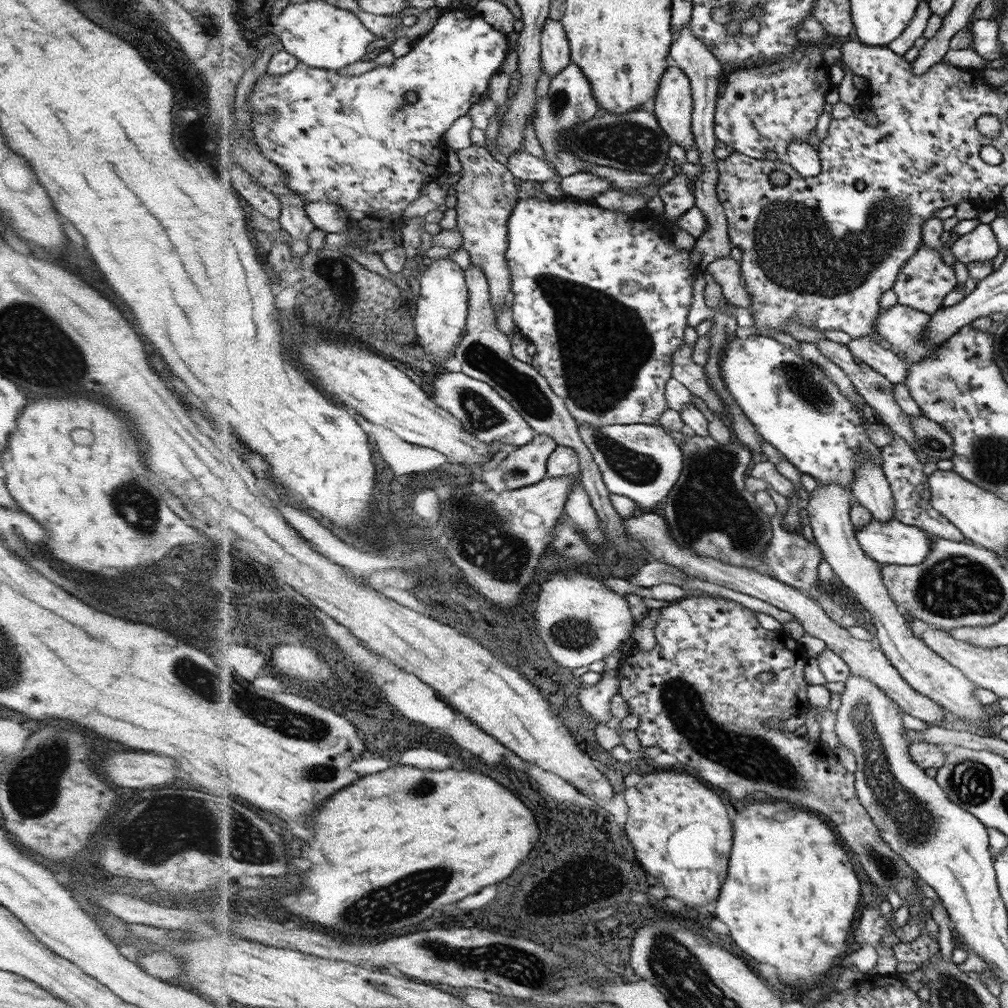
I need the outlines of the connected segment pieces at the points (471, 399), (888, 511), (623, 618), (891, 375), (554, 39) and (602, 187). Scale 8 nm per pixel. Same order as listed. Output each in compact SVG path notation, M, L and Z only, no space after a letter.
M447 372L438 375L435 379L434 397L438 404L448 409L448 412L455 413L463 421L468 432L474 433L486 444L501 442L521 447L528 445L536 434L520 413L495 392L490 384L470 378L465 372Z
M868 455L859 460L851 493L865 506L874 520L886 522L893 518L894 499L883 468Z
M560 568L560 574L554 574L548 582L542 584L542 590L536 602L536 622L540 636L545 642L550 656L558 665L573 670L584 666L590 666L592 662L604 661L604 658L611 655L618 646L630 638L633 628L637 625L634 622L628 600L625 596L615 594L614 591L605 587L604 579L579 573L567 568Z
M870 337L852 339L847 344L850 352L862 363L871 366L878 374L884 375L892 384L906 384L911 362L896 356L892 349L884 349Z
M548 19L542 30L542 69L552 80L560 78L563 70L572 64L571 48L564 27L557 20Z
M576 173L562 177L560 184L563 198L573 197L576 199L593 199L594 196L610 191L611 187L612 183L610 181L587 173Z

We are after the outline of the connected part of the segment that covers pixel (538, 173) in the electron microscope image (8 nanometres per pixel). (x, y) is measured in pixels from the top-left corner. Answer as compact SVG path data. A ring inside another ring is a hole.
M526 151L516 152L508 156L508 162L505 164L508 171L520 181L534 181L538 184L548 182L557 176L552 172L552 168L536 156L531 156Z

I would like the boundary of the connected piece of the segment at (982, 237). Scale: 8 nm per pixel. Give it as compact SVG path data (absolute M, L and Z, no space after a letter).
M979 223L970 234L959 236L959 239L948 249L956 260L965 265L975 262L992 261L1001 250L998 237L990 224Z

